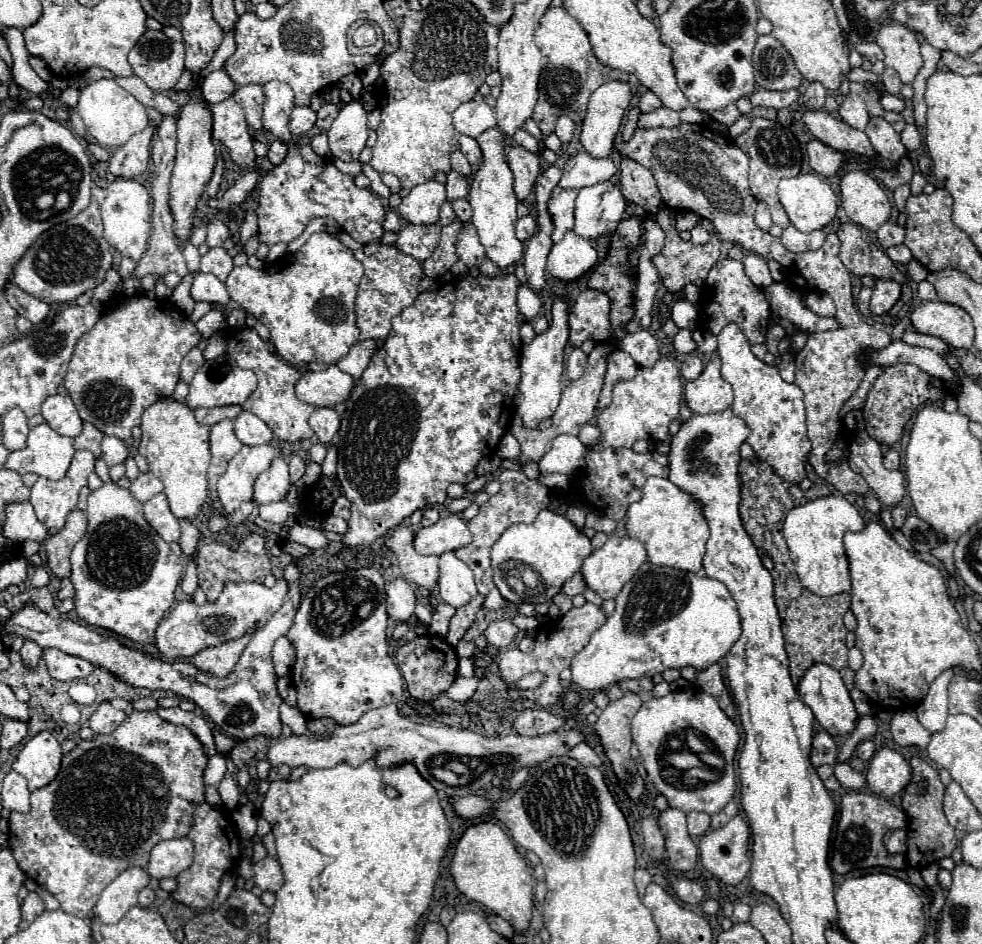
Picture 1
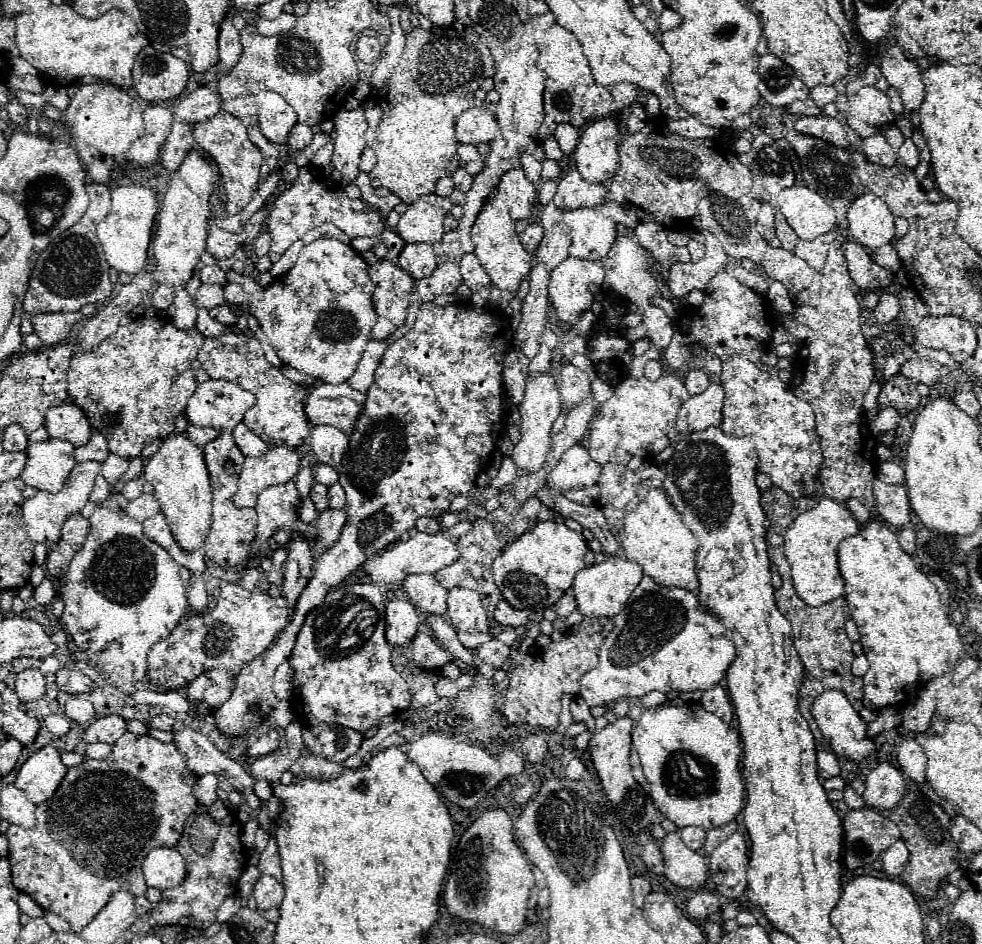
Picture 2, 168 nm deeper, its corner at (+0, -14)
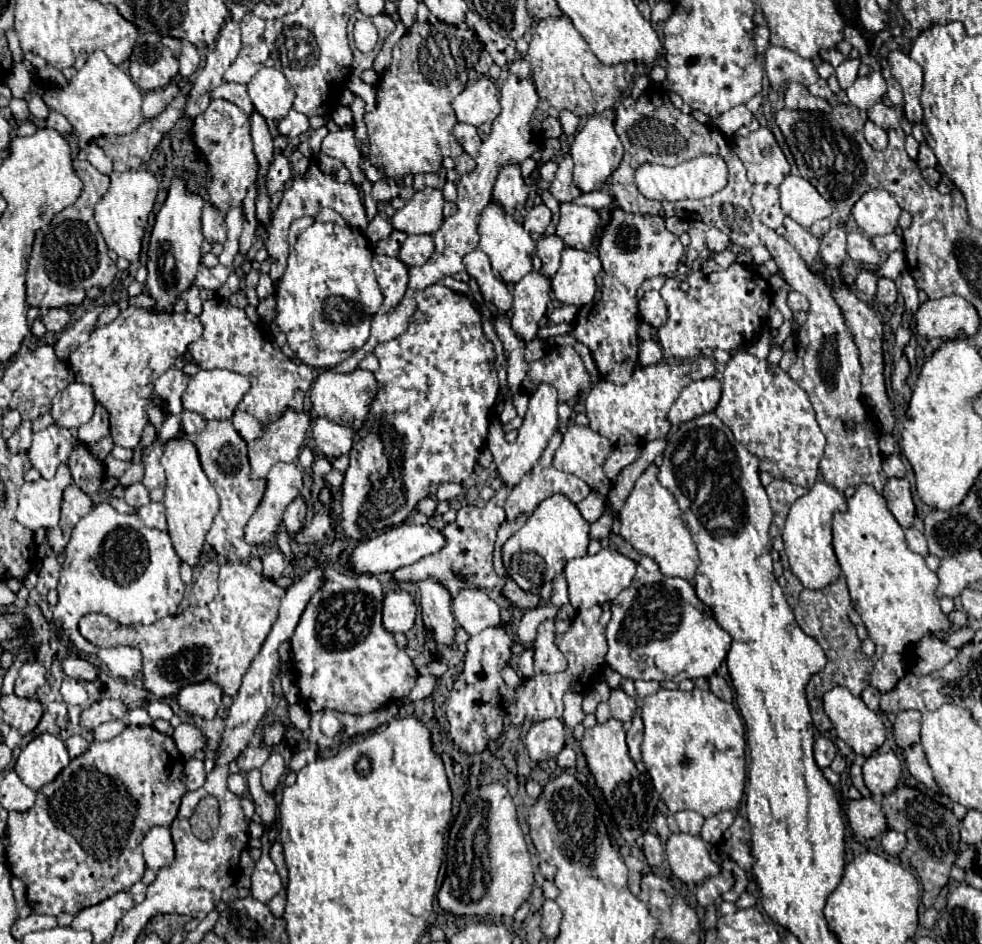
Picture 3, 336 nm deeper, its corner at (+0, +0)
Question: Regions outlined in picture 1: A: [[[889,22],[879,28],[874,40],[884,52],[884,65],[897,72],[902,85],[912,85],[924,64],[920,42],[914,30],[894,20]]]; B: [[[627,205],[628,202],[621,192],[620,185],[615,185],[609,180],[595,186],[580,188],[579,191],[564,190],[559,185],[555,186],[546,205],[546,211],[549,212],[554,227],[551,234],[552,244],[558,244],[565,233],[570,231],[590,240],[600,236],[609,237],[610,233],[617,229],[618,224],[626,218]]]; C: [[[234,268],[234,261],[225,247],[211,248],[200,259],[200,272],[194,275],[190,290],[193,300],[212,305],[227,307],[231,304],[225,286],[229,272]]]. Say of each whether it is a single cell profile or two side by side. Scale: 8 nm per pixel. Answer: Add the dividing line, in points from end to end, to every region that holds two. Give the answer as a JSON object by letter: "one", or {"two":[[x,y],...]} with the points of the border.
{"A":"one","B":{"two":[[578,191],[573,204],[572,230]]},"C":{"two":[[200,272],[213,273],[224,282]]}}

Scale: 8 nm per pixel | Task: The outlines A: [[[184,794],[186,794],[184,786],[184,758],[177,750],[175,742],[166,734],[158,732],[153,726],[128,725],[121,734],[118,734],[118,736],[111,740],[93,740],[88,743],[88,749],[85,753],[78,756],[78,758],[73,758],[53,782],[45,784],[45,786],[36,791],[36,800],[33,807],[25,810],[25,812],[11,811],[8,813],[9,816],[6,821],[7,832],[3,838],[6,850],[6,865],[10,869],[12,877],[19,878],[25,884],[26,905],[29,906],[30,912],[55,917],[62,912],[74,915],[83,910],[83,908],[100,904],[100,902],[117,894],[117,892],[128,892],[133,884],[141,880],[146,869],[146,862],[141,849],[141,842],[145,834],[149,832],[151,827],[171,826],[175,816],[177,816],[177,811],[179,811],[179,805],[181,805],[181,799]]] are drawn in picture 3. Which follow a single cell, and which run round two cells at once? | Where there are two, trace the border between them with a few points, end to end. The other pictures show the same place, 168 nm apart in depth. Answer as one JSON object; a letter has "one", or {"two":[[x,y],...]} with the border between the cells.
{"A":"one"}

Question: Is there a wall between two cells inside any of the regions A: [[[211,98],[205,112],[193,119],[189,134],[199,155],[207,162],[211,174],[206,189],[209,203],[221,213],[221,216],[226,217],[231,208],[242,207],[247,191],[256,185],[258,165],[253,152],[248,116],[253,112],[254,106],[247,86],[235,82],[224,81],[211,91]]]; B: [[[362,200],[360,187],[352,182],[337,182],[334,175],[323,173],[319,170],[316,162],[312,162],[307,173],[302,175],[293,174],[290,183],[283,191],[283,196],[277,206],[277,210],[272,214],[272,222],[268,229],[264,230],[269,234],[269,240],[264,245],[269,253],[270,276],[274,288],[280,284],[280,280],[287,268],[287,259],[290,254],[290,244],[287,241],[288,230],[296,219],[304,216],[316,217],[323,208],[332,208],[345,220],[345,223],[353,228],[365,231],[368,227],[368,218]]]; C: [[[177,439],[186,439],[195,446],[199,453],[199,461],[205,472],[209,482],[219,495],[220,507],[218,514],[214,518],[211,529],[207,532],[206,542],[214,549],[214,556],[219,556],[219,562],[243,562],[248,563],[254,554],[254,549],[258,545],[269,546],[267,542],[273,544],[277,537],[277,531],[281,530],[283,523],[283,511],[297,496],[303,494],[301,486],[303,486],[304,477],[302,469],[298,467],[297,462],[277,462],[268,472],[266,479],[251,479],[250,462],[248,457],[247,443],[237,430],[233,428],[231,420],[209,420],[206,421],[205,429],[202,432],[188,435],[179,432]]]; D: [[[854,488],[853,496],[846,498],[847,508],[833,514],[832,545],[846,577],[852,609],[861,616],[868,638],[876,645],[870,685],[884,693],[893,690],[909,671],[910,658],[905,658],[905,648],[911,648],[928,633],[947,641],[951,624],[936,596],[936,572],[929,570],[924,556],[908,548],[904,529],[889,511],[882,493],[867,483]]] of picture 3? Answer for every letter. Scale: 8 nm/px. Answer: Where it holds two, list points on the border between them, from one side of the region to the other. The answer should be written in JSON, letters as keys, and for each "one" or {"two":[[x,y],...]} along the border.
{"A":{"two":[[212,99],[227,99],[240,107],[247,115]]},"B":"one","C":{"two":[[266,478],[264,493],[243,529],[244,540],[253,549]]},"D":"one"}

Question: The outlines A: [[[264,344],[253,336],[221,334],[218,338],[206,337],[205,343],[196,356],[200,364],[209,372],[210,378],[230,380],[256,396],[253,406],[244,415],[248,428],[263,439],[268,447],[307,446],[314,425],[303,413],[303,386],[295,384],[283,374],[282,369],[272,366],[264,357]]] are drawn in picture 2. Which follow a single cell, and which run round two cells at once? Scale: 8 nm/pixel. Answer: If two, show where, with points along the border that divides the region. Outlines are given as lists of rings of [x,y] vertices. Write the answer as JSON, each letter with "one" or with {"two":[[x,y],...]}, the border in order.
{"A":"one"}

